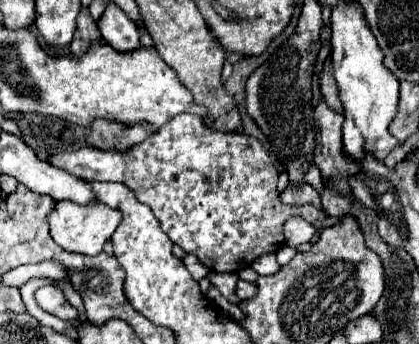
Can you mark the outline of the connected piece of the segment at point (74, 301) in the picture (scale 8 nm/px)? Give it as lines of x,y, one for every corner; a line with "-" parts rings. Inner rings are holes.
56,280
56,281
54,281
54,285
56,287
59,287
59,289
61,289
61,291
63,291
68,302
71,303
71,305
73,305
77,309
78,314
79,314
78,321
80,323
88,321
81,296
79,295
79,293
77,293
77,291
75,291
73,289
71,284
65,282
65,281

